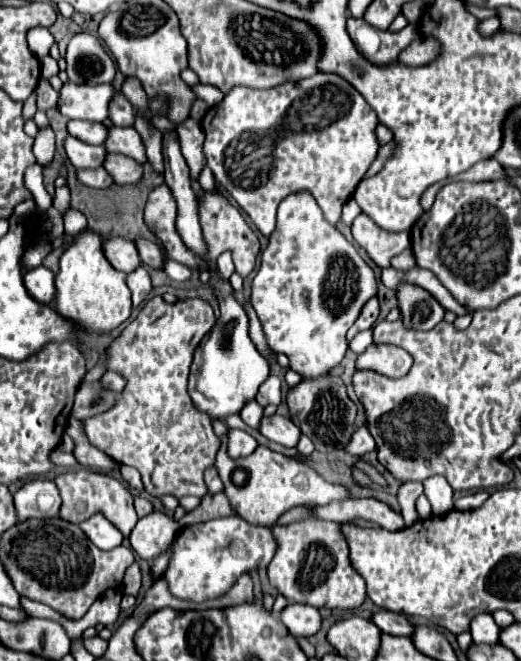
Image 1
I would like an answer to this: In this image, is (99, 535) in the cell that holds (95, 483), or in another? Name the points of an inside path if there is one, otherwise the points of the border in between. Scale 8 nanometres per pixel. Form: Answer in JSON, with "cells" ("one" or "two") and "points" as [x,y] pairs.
{"cells":"two","points":[[78,525],[95,514],[102,514],[125,537]]}

